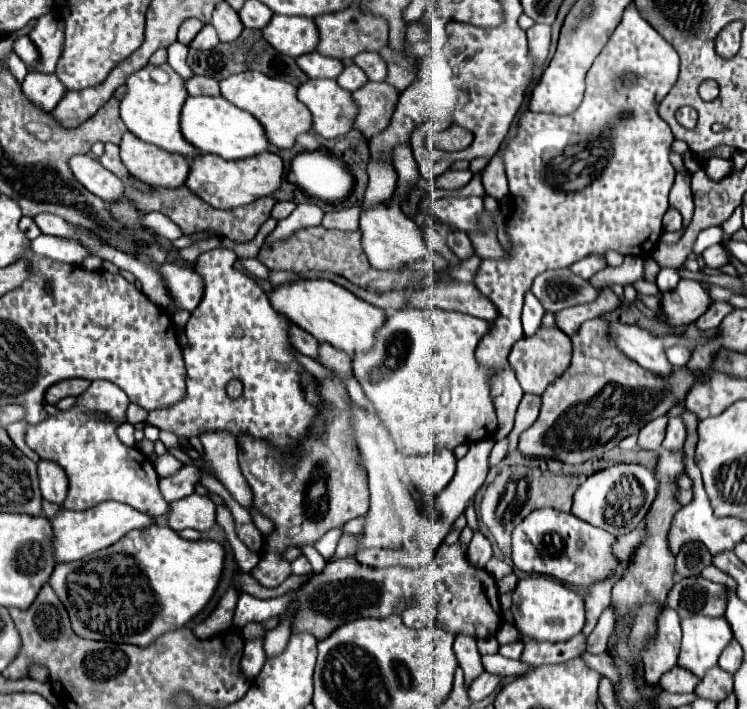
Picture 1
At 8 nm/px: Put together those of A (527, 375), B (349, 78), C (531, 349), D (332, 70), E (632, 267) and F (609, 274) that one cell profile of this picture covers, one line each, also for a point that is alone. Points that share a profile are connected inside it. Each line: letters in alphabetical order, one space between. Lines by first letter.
A C
B
D
E F

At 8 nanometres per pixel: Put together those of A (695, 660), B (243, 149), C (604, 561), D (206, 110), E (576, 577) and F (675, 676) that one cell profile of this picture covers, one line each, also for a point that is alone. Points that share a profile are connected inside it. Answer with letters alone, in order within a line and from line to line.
A
B D
C E
F

